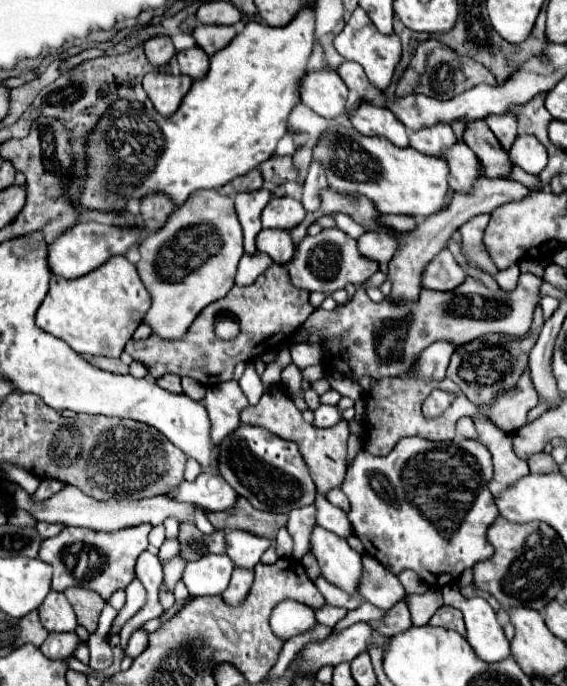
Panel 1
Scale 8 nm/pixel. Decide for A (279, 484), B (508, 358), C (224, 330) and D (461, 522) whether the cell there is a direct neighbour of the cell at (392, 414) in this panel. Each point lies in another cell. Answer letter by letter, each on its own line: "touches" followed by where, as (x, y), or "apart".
A: apart
B: touches (463, 392)
C: apart
D: touches (407, 437)

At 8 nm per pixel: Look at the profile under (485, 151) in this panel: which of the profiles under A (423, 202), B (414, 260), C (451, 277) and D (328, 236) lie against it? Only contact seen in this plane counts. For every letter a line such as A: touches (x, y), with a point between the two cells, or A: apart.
A: apart
B: touches (493, 178)
C: apart
D: apart

